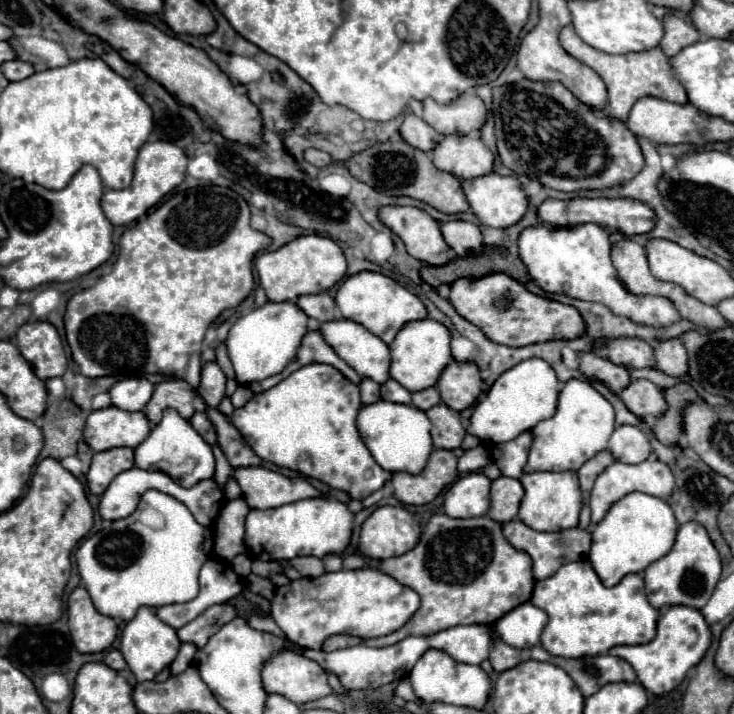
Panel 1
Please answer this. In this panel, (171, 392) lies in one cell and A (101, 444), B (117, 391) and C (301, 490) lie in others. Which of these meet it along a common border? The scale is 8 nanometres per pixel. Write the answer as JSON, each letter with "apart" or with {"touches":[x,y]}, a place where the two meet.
{"A":{"touches":[146,418]},"B":{"touches":[149,398]},"C":"apart"}

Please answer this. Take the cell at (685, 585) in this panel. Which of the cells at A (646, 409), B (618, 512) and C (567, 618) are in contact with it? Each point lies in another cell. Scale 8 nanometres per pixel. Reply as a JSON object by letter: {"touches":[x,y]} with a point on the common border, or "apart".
{"A":"apart","B":{"touches":[665,553]},"C":{"touches":[646,596]}}

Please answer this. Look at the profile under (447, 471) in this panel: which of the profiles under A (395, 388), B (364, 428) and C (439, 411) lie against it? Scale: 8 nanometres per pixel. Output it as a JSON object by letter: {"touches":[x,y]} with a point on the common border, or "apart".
{"A":"apart","B":{"touches":[419,471]},"C":{"touches":[444,449]}}

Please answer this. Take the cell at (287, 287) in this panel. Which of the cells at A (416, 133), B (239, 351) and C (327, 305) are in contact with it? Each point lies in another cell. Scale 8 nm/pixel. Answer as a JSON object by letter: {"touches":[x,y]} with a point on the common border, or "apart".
{"A":"apart","B":{"touches":[282,301]},"C":{"touches":[309,293]}}

